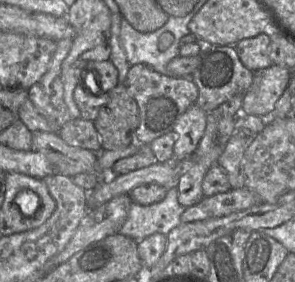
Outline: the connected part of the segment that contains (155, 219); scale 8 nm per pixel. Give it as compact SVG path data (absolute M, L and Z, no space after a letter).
M169 188L162 201L151 205L132 202L128 217L119 233L137 243L155 233L166 236L182 223L180 217L185 208L179 204L177 193L177 188Z

